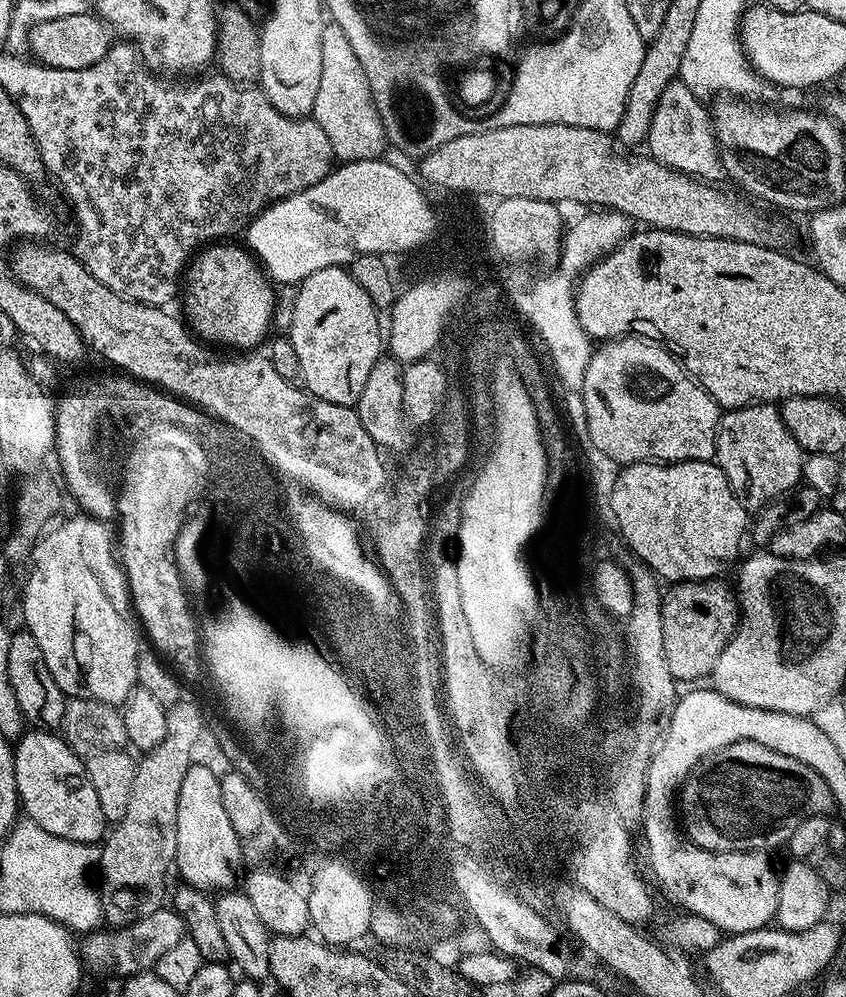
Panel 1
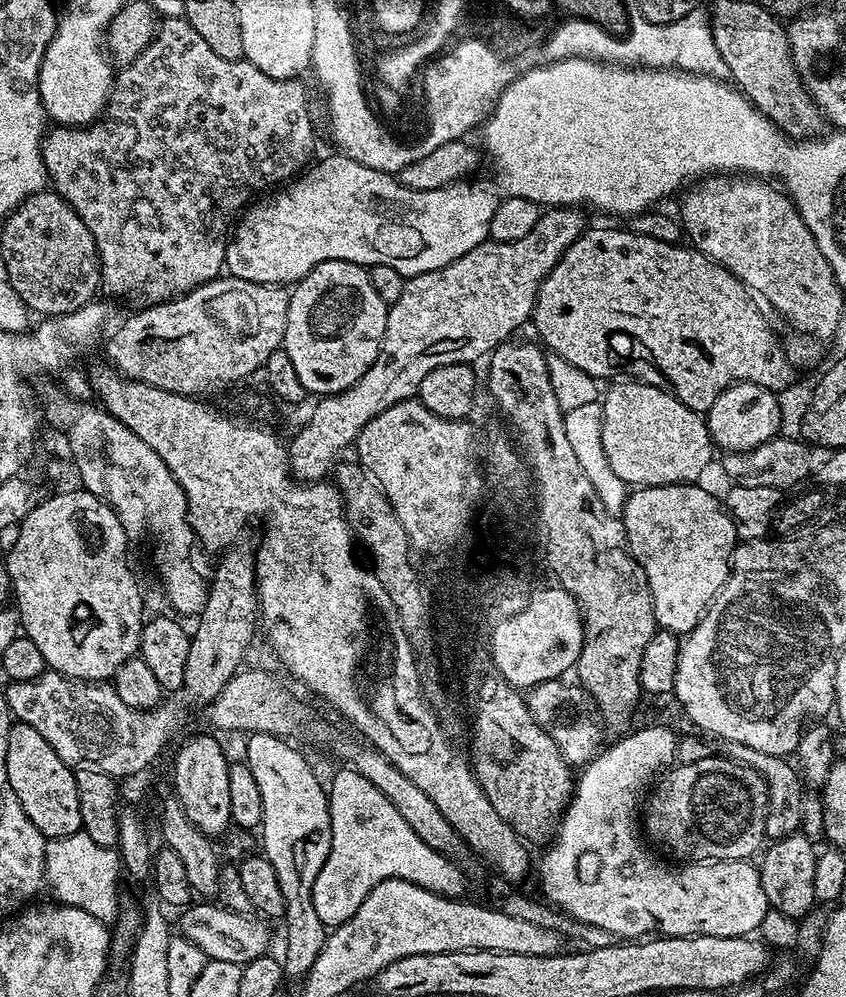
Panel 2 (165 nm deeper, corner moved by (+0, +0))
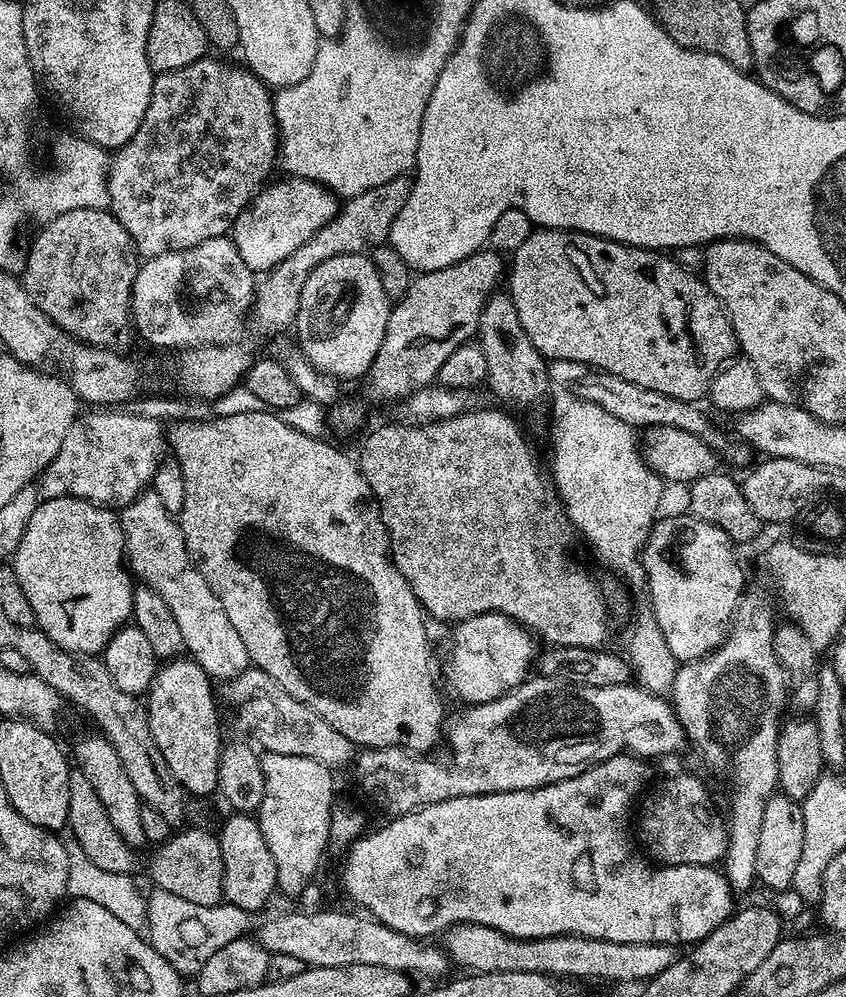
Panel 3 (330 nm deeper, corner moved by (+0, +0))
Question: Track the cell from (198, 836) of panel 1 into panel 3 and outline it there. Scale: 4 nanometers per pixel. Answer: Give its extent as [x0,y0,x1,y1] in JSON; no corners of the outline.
[146,658,222,798]

